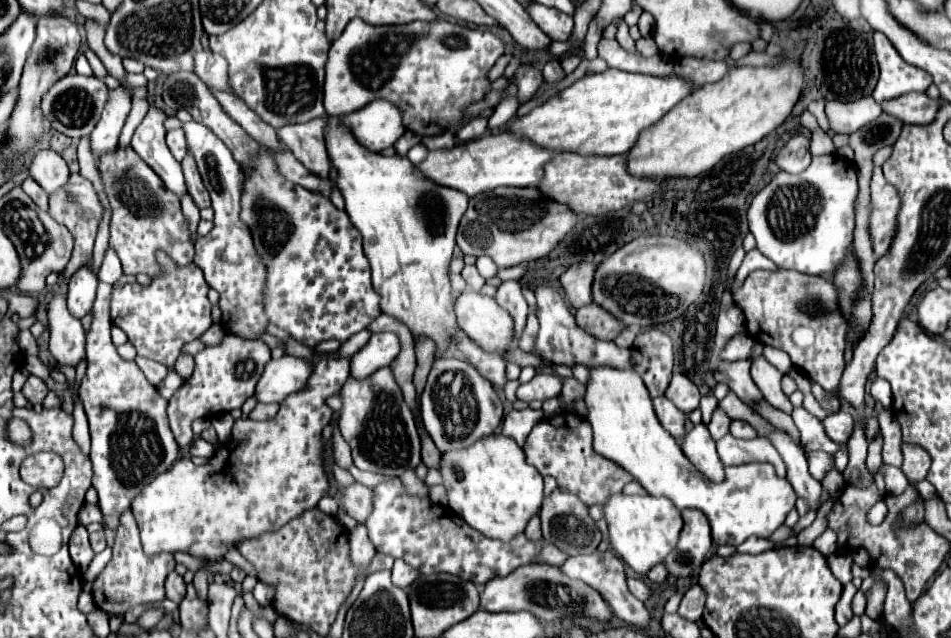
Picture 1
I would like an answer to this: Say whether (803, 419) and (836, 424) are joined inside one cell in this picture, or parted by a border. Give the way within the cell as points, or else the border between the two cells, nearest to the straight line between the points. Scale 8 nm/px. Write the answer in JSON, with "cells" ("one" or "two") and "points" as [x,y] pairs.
{"cells":"two","points":[[823,422],[823,427],[827,432],[828,438],[831,438],[835,443],[847,444]]}

